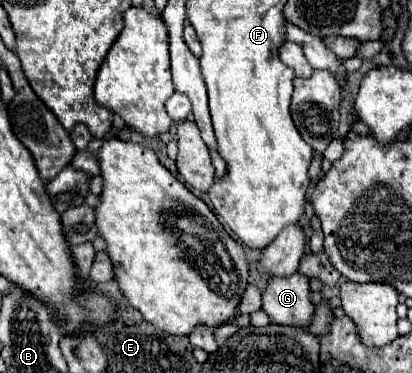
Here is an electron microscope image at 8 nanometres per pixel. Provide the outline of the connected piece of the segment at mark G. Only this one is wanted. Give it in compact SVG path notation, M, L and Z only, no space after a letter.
M292 274L290 278L272 278L262 294L262 308L272 324L308 330L314 320L308 278Z

